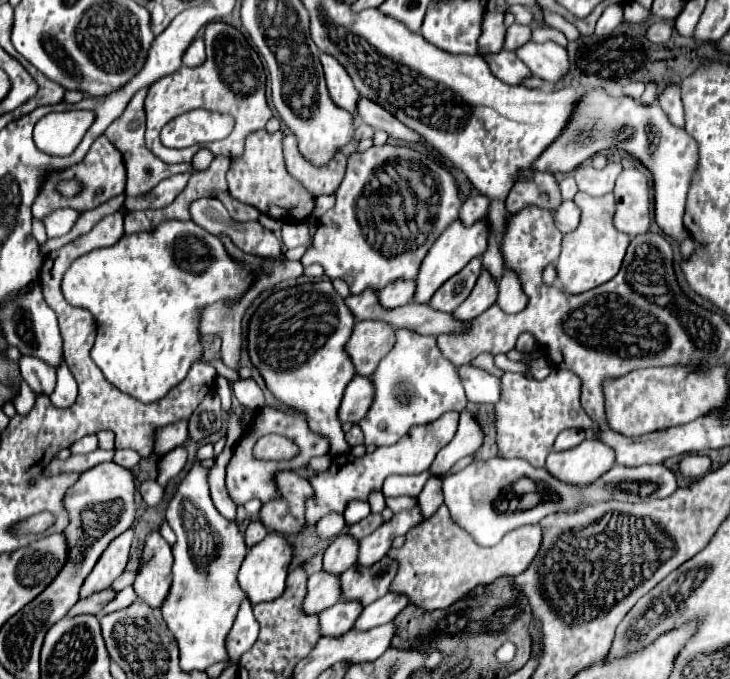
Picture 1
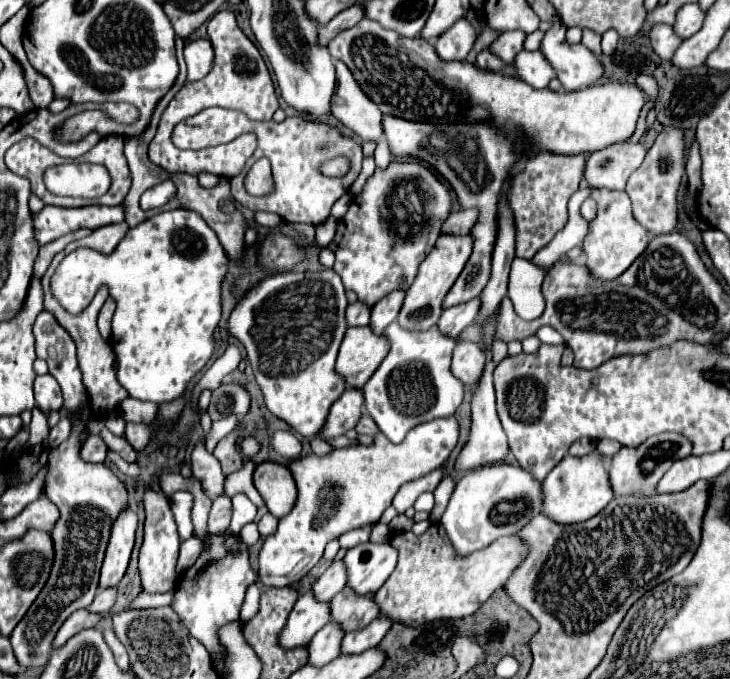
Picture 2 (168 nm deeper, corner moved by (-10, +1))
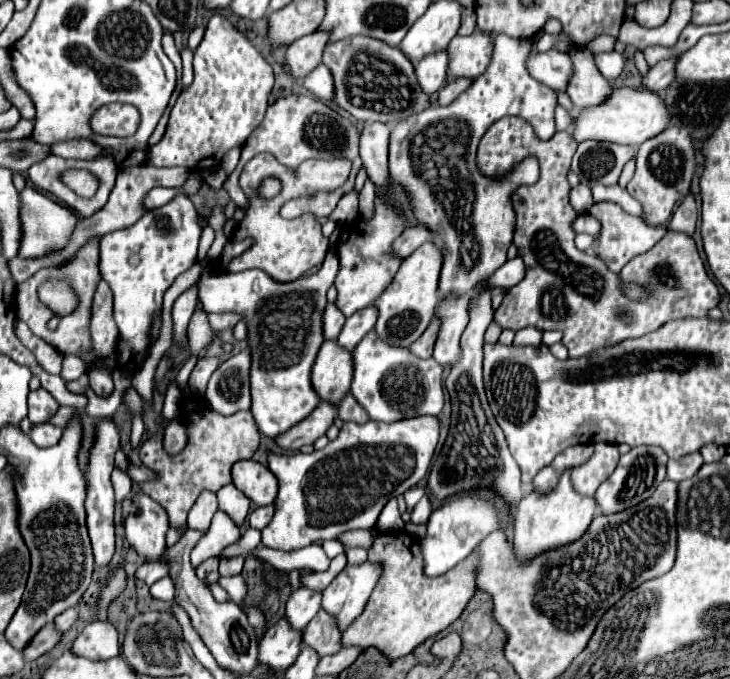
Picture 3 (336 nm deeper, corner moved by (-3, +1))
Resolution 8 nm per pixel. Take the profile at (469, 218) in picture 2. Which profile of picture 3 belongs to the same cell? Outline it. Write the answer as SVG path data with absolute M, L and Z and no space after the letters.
M415 225L415 227L407 227L395 241L393 241L393 255L397 257L409 257L419 245L423 245L425 241L431 241L431 233L429 229Z

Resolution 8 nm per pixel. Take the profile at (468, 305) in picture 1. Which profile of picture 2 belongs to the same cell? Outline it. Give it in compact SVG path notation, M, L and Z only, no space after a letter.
M480 297L464 303L464 305L456 305L452 309L446 309L438 321L438 329L448 335L448 337L458 337L462 329L466 329L468 325L472 325L472 321L476 319L476 315L480 313Z

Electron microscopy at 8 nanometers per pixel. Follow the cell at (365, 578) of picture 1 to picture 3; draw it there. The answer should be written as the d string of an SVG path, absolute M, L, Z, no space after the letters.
M319 611L313 621L309 621L309 625L303 629L301 641L319 657L339 653L341 649L341 633L337 625L333 625L333 617L329 617L325 611Z

